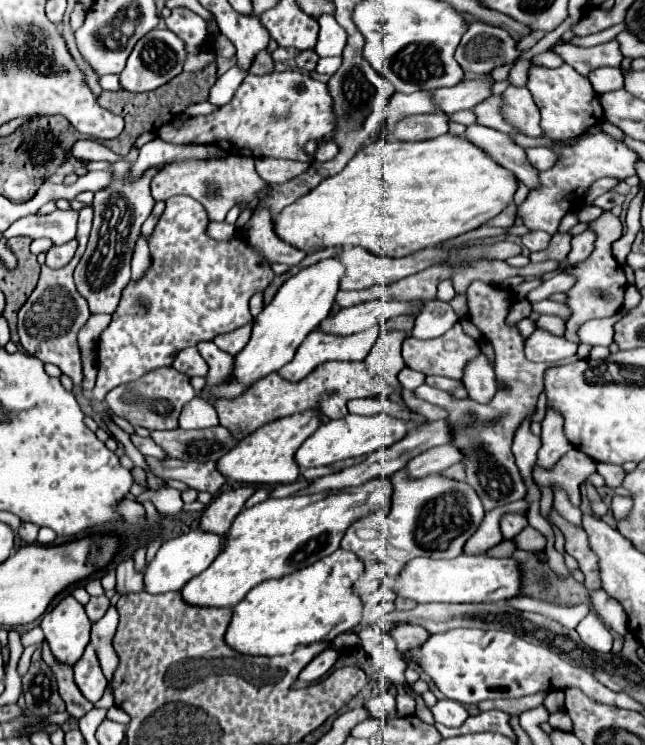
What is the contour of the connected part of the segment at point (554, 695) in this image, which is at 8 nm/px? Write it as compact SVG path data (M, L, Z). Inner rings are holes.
M554 690L549 693L544 700L544 706L550 713L561 710L564 704L564 692L562 690Z

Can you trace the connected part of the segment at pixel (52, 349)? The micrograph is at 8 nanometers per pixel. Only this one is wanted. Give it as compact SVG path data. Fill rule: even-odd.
M84 206L80 210L80 218L78 218L76 256L64 268L58 268L58 270L52 270L44 264L36 290L30 294L30 298L18 312L18 336L20 336L22 348L42 362L56 364L78 386L82 384L82 356L80 356L80 346L78 346L78 332L90 318L90 306L88 306L86 298L80 296L80 292L76 290L72 274L86 250L90 226L92 226L92 208Z

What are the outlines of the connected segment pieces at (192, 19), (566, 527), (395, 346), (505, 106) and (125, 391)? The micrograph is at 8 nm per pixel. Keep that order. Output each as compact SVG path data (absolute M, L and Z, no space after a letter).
M172 8L172 14L164 20L168 30L172 30L176 36L180 36L188 50L188 60L184 64L184 70L200 70L208 62L214 60L212 52L206 52L206 22L202 16L188 8Z
M552 512L552 522L564 532L564 538L566 538L566 552L576 558L580 570L584 572L584 578L586 578L586 588L600 588L600 582L596 578L596 556L592 552L587 534L582 528L576 528L572 524L568 524L558 512Z
M384 330L382 336L378 338L378 342L373 345L364 362L367 367L375 374L378 374L386 384L392 386L392 394L386 396L390 402L396 404L404 404L404 398L400 396L400 392L404 390L402 384L398 382L398 372L406 366L404 358L402 358L402 340L404 340L404 332L390 332Z
M508 86L502 92L502 116L522 134L540 138L544 130L540 128L540 110L526 88Z
M164 366L164 368L150 370L136 382L122 384L110 390L110 394L106 396L106 404L116 416L128 420L132 426L142 426L148 430L172 430L178 426L178 416L184 404L190 402L194 396L196 390L192 388L190 378L186 374L180 374L172 366Z

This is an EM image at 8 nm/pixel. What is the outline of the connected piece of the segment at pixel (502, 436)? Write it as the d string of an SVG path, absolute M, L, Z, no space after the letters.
M474 280L468 290L468 308L470 308L470 322L482 332L484 340L494 346L494 368L496 380L502 384L494 394L492 402L478 404L472 398L454 398L444 390L436 390L428 384L422 384L414 390L414 396L432 402L448 412L448 426L450 426L450 444L462 452L462 464L466 468L466 482L476 490L486 510L510 504L526 496L526 486L520 478L518 466L514 462L514 454L510 450L514 432L536 410L538 396L542 394L542 376L550 364L536 364L526 360L524 356L524 342L526 338L520 334L518 326L508 326L506 316L512 306L512 290L502 286L492 286L482 280Z

